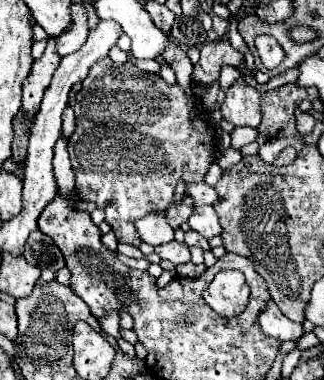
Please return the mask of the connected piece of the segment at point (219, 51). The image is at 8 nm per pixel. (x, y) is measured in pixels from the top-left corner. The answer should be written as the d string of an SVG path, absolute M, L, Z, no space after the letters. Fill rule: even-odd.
M228 39L206 43L200 50L200 59L194 67L192 77L196 83L210 85L210 83L218 81L220 69L224 65L231 65L240 69L247 68L242 53L236 51Z

